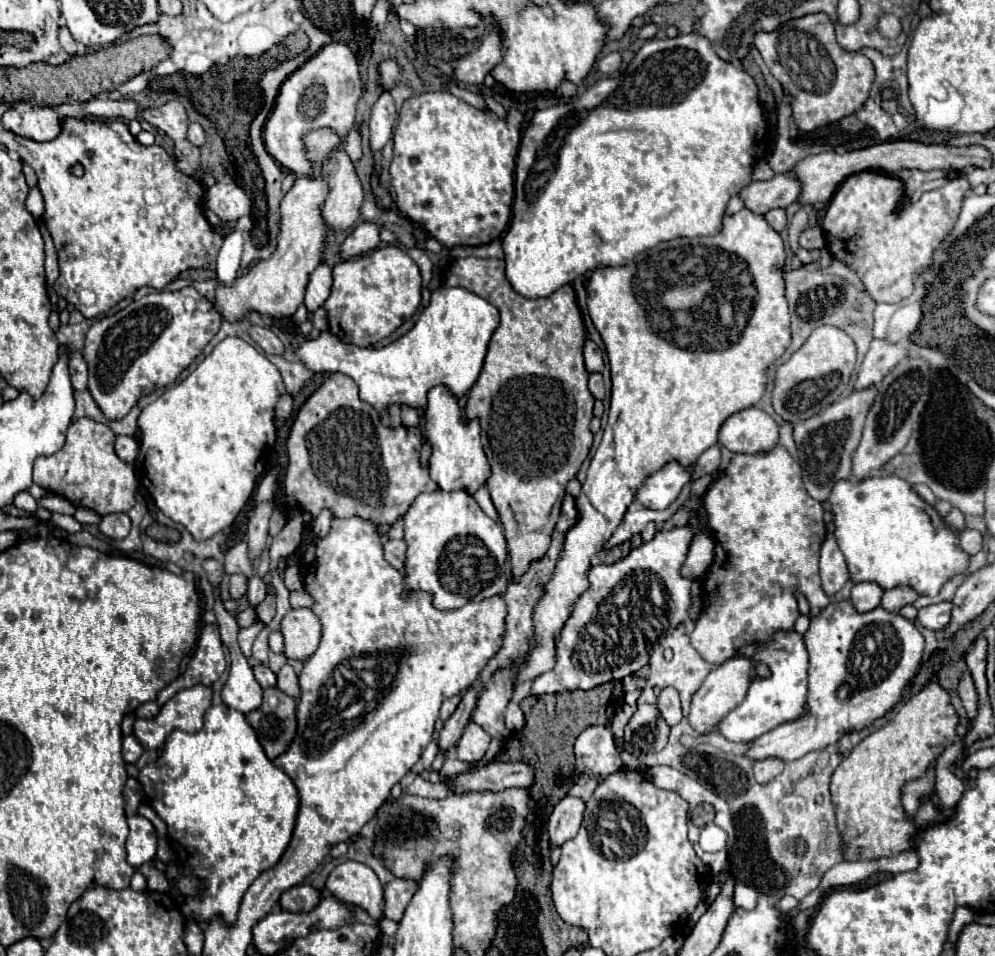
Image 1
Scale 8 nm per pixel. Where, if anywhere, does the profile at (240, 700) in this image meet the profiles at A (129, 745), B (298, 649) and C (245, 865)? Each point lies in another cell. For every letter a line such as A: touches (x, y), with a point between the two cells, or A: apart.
A: apart
B: apart
C: touches (235, 709)

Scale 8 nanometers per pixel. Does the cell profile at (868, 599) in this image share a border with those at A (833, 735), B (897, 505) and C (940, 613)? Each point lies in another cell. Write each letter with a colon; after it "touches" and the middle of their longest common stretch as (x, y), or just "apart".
A: touches (861, 613)
B: touches (871, 582)
C: apart

